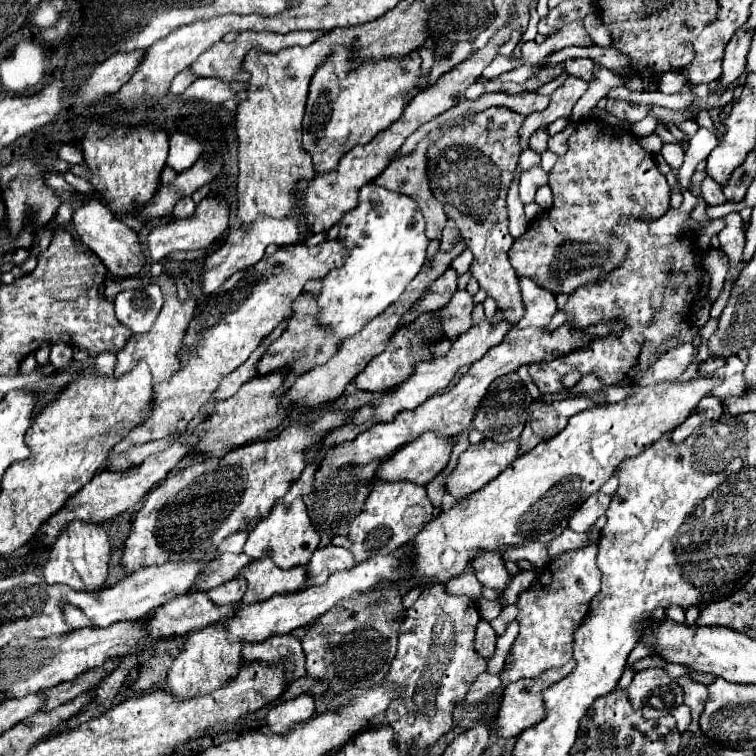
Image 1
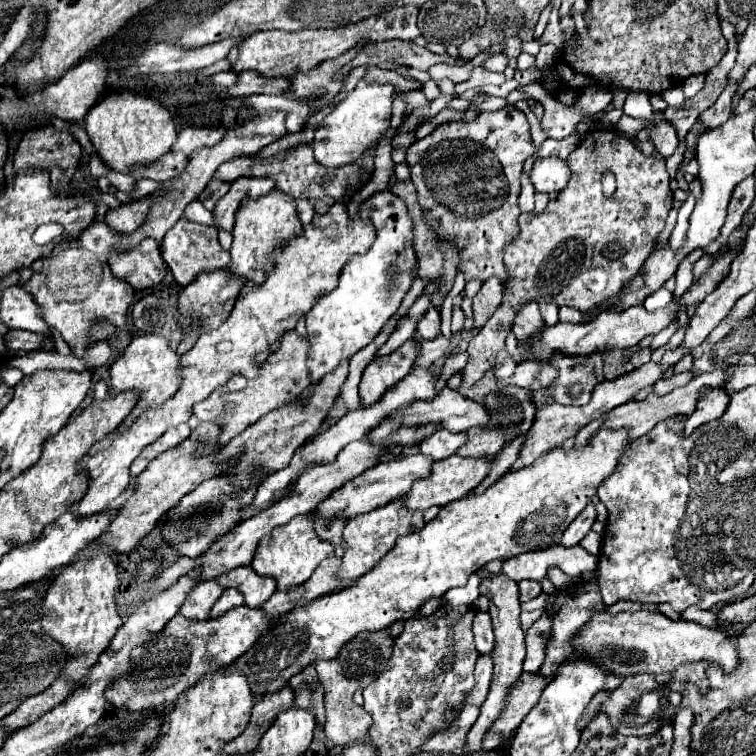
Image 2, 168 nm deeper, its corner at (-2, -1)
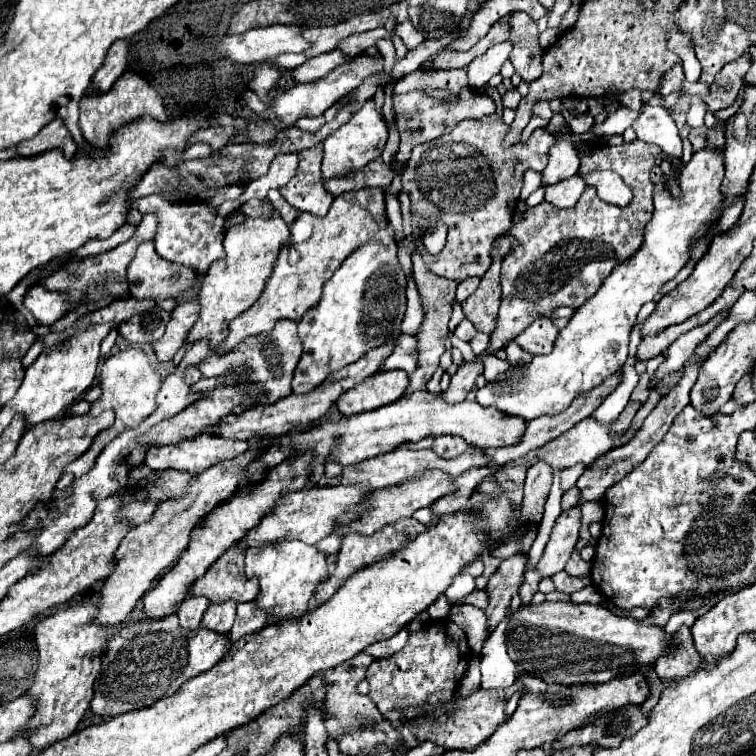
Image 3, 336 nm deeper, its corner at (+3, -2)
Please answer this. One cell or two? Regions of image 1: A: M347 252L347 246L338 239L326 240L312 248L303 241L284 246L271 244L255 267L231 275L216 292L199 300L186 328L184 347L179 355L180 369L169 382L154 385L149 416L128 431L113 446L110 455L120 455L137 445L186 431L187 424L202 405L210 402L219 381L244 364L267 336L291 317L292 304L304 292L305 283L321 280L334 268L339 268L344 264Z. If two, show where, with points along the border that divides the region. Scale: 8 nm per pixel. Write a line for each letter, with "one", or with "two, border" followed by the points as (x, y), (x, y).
A: one

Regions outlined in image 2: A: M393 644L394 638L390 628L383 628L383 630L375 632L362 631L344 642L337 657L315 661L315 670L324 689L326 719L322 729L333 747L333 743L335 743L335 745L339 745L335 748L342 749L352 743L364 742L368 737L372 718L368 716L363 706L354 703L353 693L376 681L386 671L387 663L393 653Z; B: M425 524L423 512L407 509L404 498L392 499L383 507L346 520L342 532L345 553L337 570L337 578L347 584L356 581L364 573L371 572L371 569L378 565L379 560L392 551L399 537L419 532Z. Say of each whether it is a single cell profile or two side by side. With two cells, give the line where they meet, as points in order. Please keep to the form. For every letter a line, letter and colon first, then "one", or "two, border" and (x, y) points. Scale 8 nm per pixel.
A: one
B: one

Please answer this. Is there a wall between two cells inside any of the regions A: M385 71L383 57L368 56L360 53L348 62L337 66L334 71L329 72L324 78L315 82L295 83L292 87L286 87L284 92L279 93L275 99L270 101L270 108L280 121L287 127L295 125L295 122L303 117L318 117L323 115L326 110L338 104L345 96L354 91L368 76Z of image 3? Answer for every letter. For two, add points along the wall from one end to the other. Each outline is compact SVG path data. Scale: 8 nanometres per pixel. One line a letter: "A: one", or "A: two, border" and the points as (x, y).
A: one

